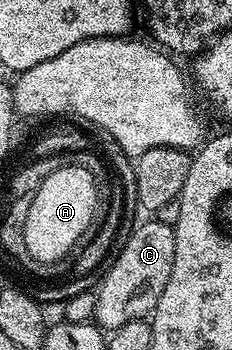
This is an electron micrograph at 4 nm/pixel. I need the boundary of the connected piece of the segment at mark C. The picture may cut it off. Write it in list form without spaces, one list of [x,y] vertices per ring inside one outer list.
[[[149,218],[125,242],[120,254],[96,290],[95,323],[113,332],[128,322],[149,317],[156,308],[174,264],[175,227]]]

